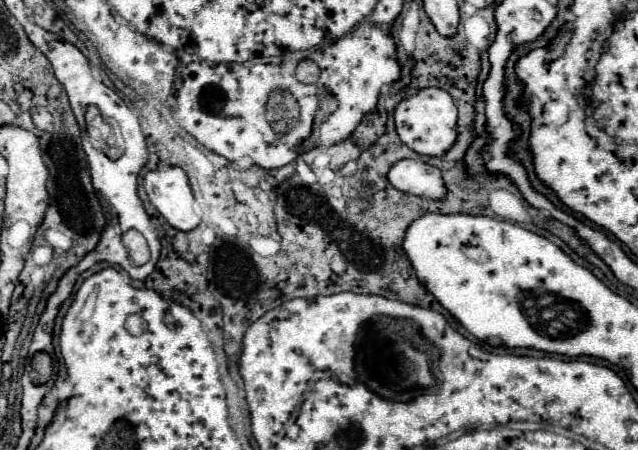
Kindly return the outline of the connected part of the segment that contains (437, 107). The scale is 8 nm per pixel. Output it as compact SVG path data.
M421 89L395 109L395 127L401 141L419 155L443 157L457 141L457 105L443 89Z

